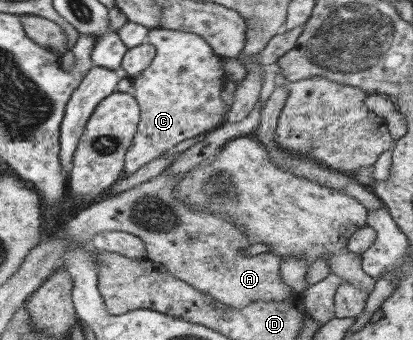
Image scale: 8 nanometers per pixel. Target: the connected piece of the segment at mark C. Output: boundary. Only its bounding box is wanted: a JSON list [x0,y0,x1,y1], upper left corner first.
[122,29,231,177]

